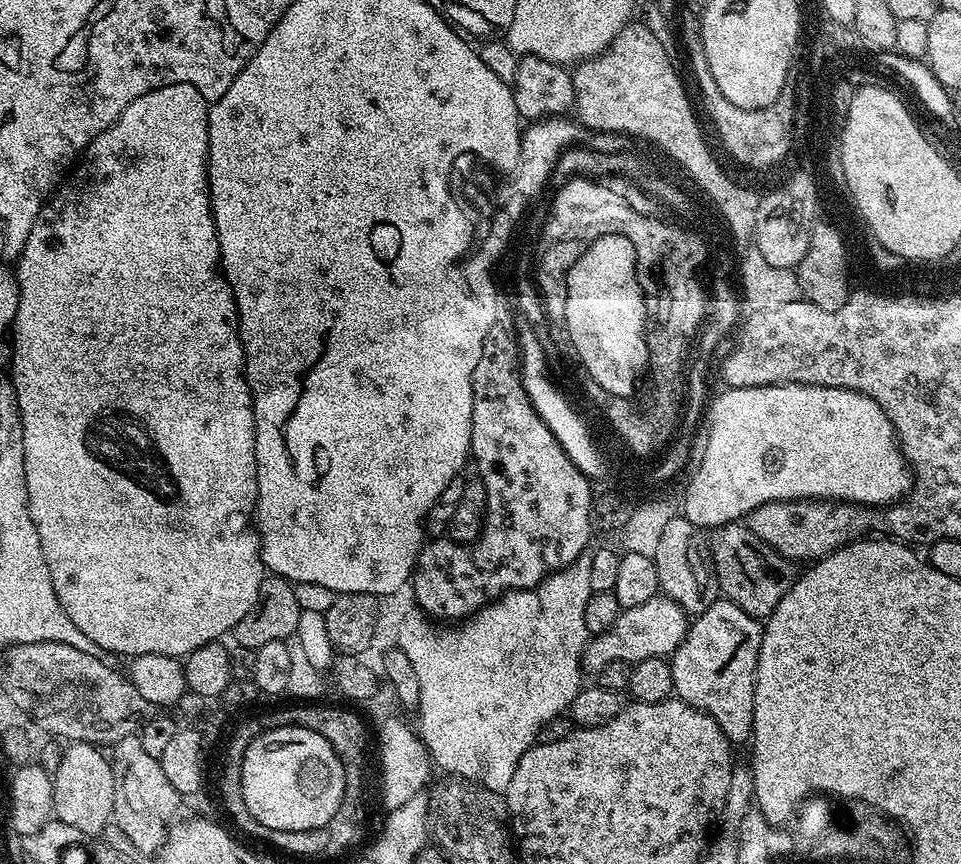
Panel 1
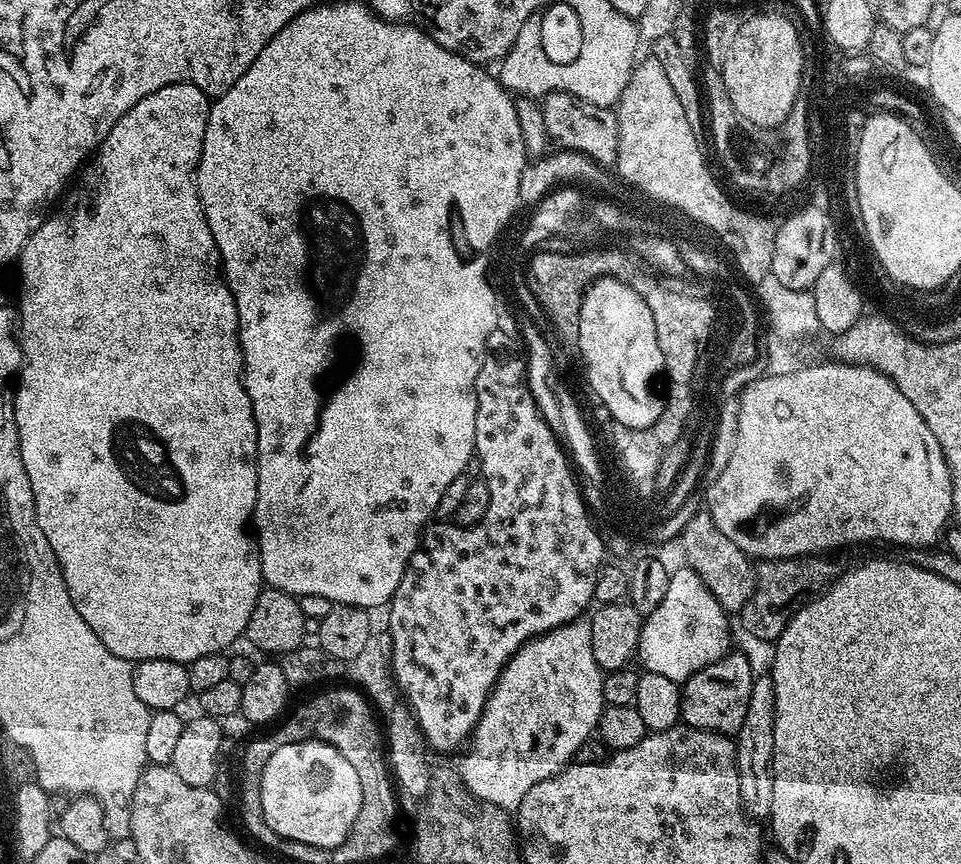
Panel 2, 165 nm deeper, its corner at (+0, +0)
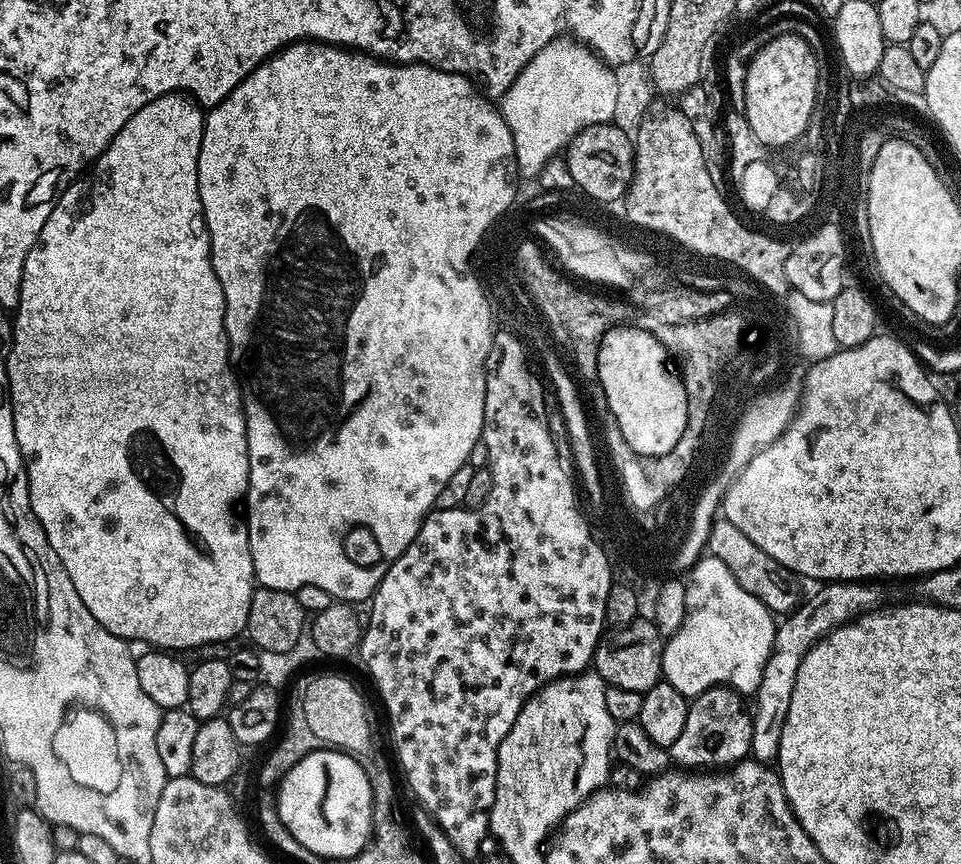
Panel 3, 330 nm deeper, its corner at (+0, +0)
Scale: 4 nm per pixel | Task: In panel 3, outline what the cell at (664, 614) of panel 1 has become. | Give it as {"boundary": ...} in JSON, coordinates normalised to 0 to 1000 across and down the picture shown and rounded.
{"boundary":[[[733,641],[725,652],[721,654],[719,661],[717,661],[714,667],[714,715],[710,718],[710,725],[706,727],[702,734],[694,737],[691,747],[691,756],[689,757],[690,786],[697,794],[701,794],[701,799],[706,799],[706,803],[710,803],[717,808],[729,806],[732,801],[750,794],[760,795],[765,801],[771,803],[786,803],[795,784],[795,772],[803,757],[809,726],[810,718],[804,708],[802,708],[802,706],[800,706],[789,692],[785,692],[783,688],[776,683],[772,683],[772,678],[768,678],[768,669],[764,669],[764,664],[760,664],[760,659],[757,657],[748,646]]]}

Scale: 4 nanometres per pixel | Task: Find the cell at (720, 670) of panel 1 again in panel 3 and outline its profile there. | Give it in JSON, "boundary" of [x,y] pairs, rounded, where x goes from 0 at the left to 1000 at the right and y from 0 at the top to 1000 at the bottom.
{"boundary":[[[750,794],[732,801],[717,814],[714,840],[706,855],[699,860],[697,880],[708,891],[753,891],[759,887],[779,878],[783,869],[783,824],[774,816],[775,807],[762,796]]]}

